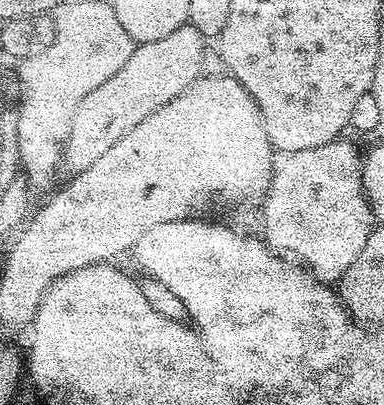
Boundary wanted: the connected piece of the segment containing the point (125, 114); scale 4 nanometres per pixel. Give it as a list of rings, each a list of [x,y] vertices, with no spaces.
[[[188,23],[178,26],[166,38],[158,38],[158,42],[137,44],[134,54],[111,76],[107,82],[100,83],[95,90],[90,90],[86,98],[82,98],[74,119],[70,121],[70,134],[66,145],[66,160],[79,170],[90,166],[118,138],[126,135],[138,122],[150,118],[158,106],[166,106],[166,102],[178,98],[182,90],[190,87],[200,79],[204,64],[204,44],[206,38],[194,30]]]

